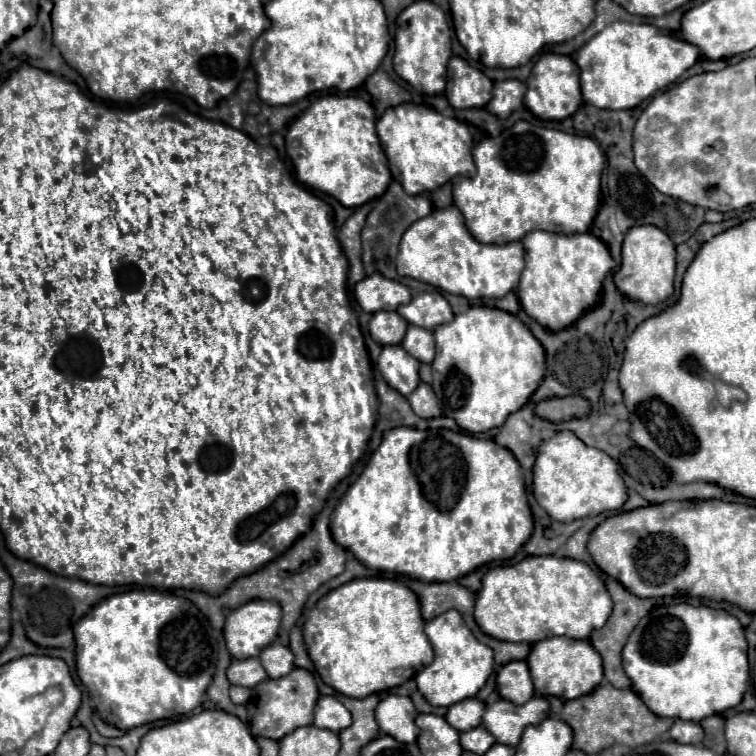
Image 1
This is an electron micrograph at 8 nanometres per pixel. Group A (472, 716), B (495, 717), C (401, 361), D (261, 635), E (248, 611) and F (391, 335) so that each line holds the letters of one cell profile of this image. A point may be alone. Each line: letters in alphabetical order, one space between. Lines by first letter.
A
B
C
D E
F

